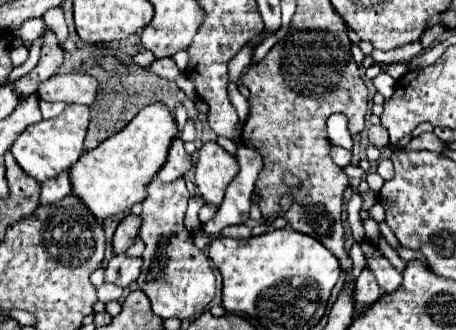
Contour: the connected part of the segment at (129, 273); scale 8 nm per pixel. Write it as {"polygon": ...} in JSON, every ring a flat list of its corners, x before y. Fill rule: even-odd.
{"polygon":[[125,253,113,255,105,267,105,283,129,287,141,273,141,257,127,257]]}

